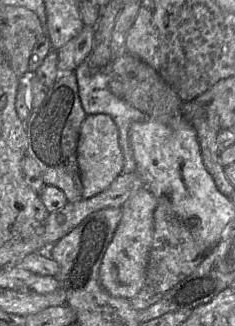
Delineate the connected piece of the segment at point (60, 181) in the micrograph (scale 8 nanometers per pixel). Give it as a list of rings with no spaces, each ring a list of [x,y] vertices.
[[[74,71],[60,73],[55,83],[38,109],[32,110],[24,122],[27,149],[26,155],[39,166],[46,185],[64,192],[68,202],[83,199],[83,185],[77,162],[77,145],[82,123],[87,117],[79,97],[78,84]]]

